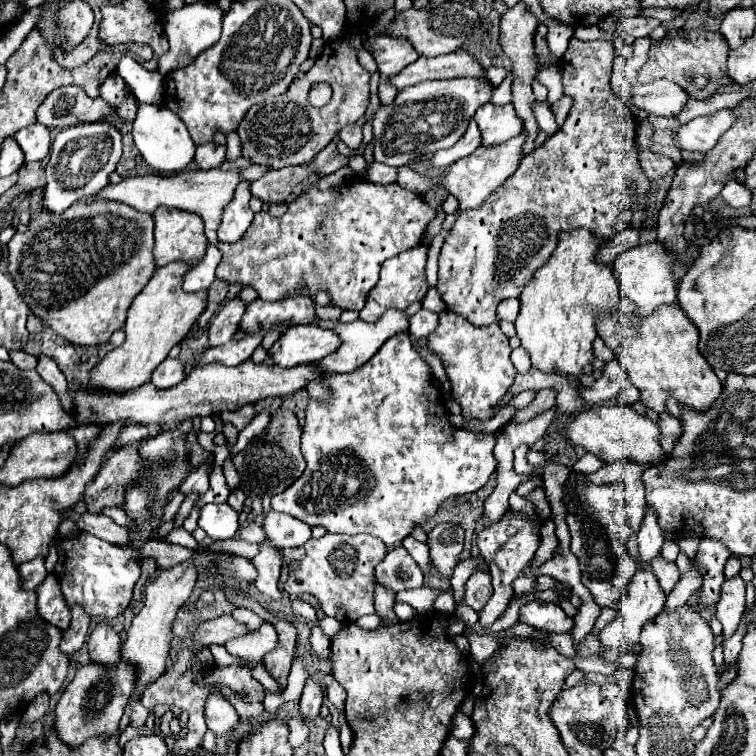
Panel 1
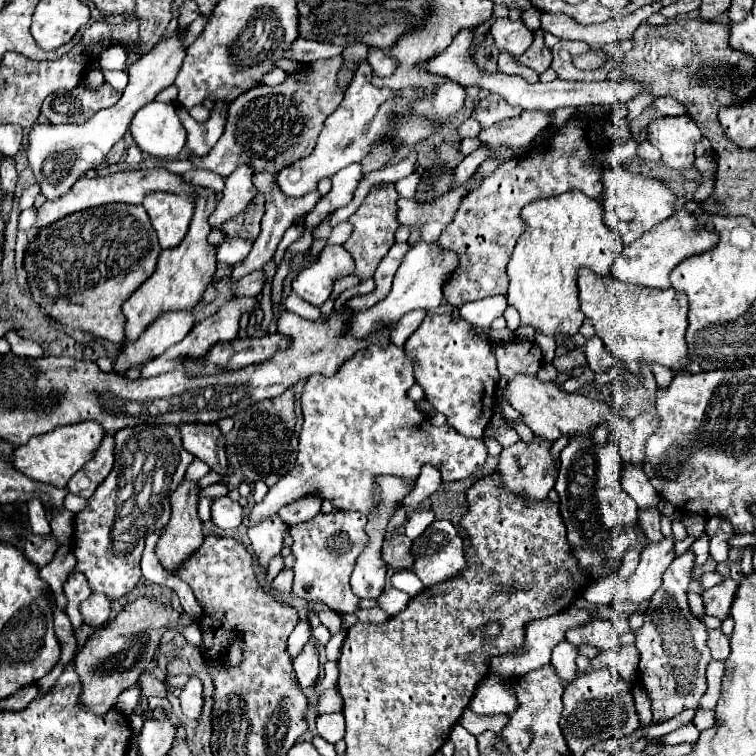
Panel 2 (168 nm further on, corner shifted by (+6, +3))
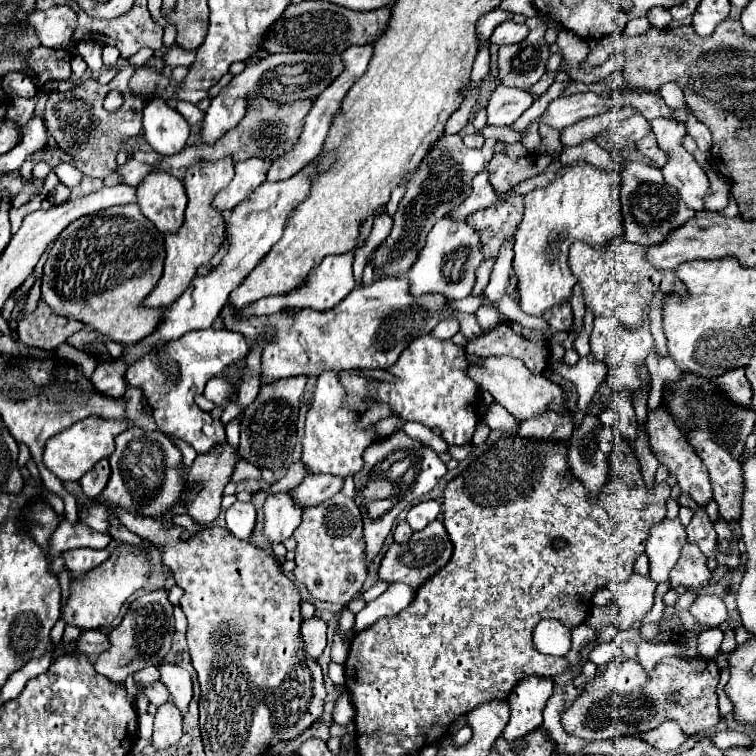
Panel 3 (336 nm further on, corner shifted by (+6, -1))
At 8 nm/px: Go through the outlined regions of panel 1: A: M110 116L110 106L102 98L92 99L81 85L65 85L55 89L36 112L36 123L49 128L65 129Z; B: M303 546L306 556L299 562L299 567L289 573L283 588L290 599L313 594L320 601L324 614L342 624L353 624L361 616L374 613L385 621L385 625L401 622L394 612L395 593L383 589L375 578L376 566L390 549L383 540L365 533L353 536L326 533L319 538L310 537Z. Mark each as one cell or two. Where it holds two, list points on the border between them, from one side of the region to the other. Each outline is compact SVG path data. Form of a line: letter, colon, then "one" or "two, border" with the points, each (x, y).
A: one
B: two, border (376, 582), (374, 584), (375, 612)

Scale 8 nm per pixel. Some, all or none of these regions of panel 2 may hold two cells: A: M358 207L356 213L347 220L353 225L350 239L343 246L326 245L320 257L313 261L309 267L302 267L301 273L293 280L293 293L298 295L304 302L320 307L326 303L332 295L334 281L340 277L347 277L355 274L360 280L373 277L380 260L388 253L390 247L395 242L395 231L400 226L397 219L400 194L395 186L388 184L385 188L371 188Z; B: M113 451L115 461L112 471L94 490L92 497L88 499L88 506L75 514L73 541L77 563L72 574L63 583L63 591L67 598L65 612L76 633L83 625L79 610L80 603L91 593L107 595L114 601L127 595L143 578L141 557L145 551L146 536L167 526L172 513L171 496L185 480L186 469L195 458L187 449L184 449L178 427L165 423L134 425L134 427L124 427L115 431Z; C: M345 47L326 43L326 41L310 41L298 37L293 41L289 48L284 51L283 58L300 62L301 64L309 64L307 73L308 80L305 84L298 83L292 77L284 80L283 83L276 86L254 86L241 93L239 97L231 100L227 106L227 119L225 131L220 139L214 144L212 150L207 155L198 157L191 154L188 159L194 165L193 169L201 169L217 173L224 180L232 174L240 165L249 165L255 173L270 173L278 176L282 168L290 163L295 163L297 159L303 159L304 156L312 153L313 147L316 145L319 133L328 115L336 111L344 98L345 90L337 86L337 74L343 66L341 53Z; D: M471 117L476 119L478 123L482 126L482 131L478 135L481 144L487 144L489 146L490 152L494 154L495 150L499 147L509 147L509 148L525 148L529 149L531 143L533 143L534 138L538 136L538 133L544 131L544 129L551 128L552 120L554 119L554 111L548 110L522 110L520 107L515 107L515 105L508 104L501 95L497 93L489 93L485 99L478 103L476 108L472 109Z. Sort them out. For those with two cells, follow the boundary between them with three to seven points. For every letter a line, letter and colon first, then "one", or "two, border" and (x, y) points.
A: two, border (343, 246), (353, 259), (354, 273)
B: two, border (73, 572), (81, 571), (86, 576), (87, 584), (93, 591)
C: two, border (340, 56), (319, 58), (309, 64)
D: two, border (522, 110), (516, 116), (504, 118), (483, 130)

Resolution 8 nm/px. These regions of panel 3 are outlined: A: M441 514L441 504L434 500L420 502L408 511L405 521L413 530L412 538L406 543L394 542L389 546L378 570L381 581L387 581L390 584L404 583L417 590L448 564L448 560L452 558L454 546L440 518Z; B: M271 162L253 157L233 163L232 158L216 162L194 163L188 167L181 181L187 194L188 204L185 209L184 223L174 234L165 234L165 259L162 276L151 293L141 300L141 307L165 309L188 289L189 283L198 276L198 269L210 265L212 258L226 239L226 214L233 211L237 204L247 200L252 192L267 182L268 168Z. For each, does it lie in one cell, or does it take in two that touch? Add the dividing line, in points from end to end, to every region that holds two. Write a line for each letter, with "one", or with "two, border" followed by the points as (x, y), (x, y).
A: two, border (440, 518), (432, 520), (424, 528), (413, 532)
B: two, border (235, 164), (233, 176), (212, 201), (212, 205), (225, 215)

